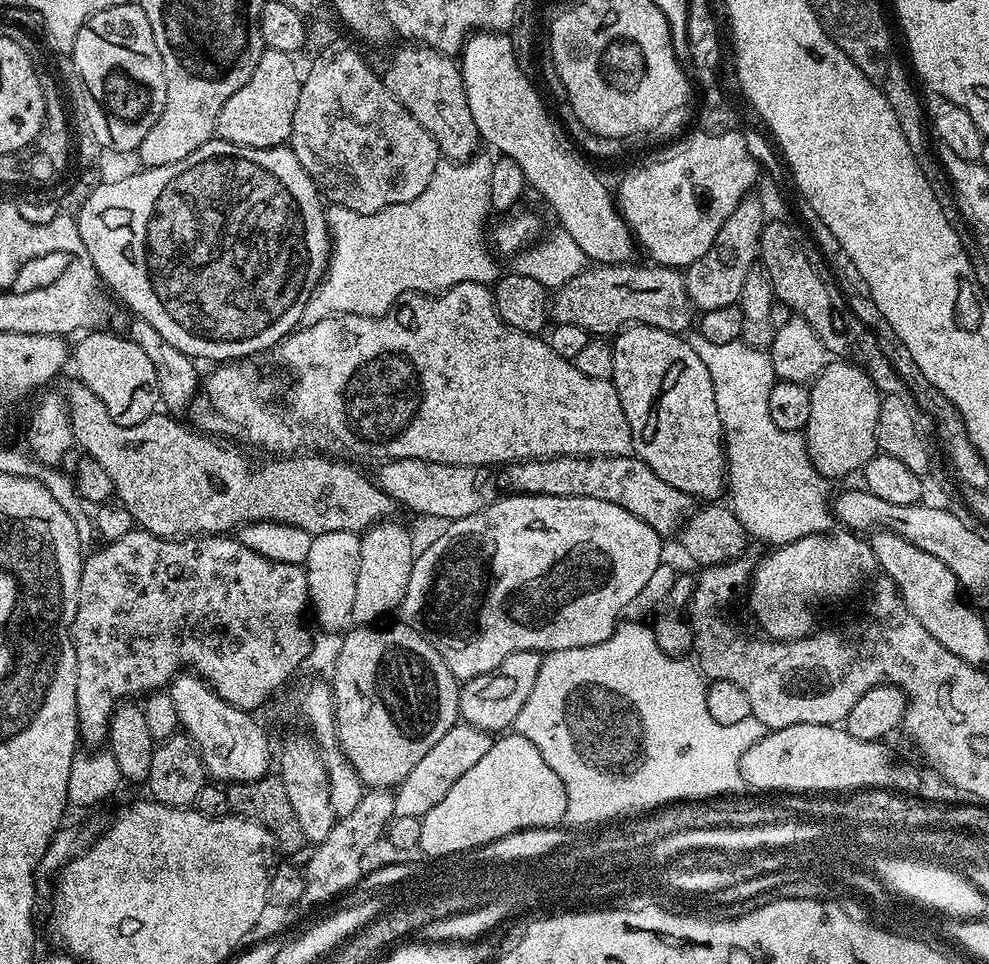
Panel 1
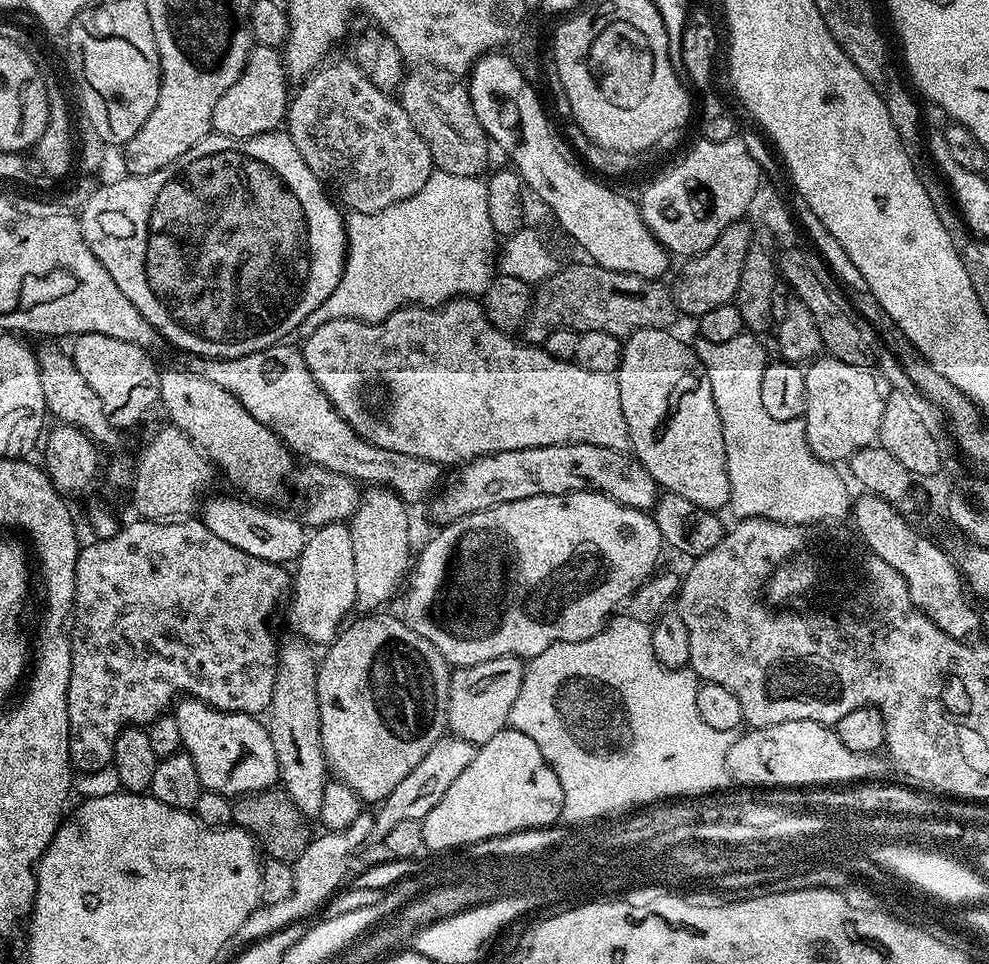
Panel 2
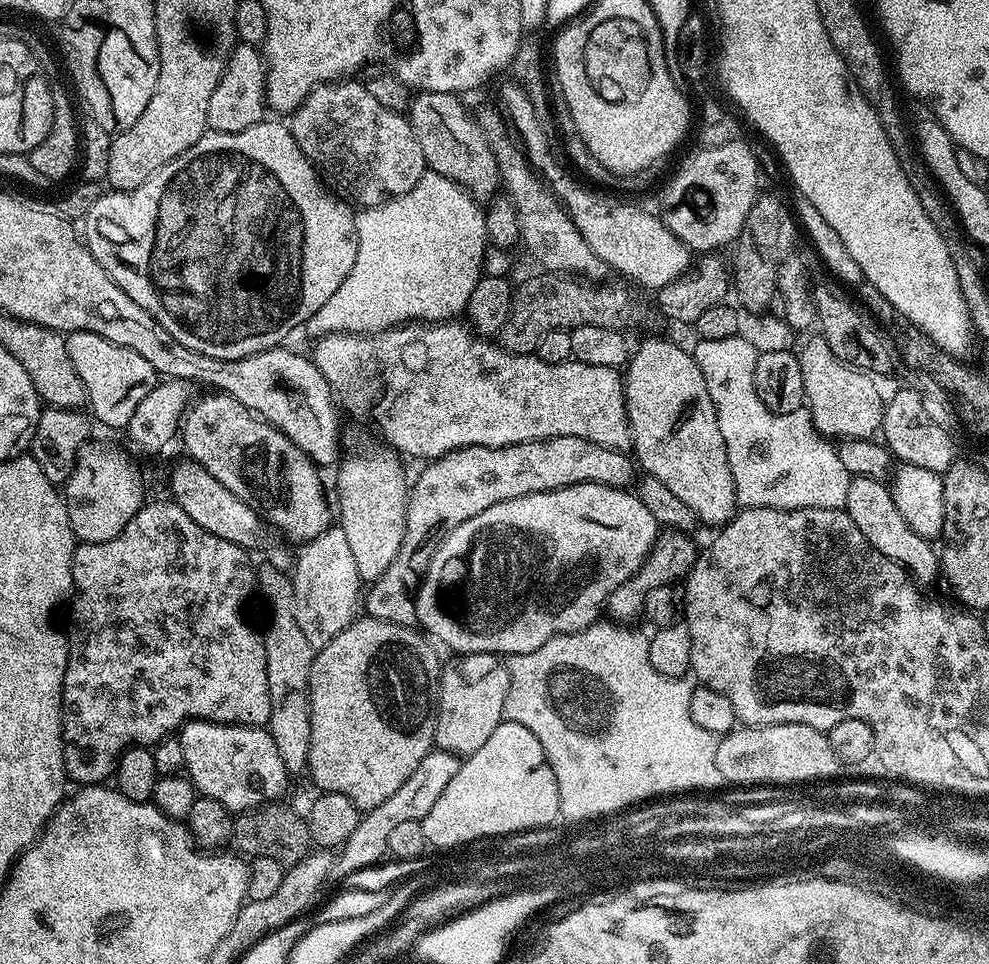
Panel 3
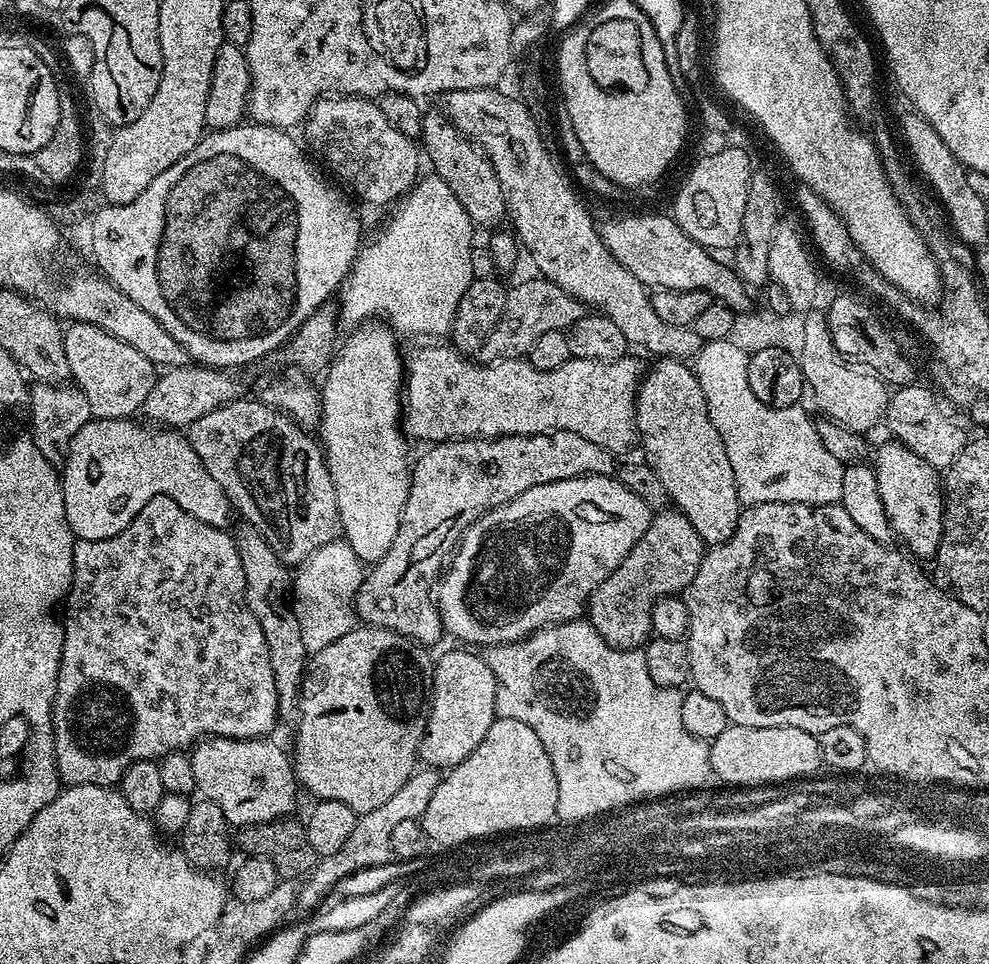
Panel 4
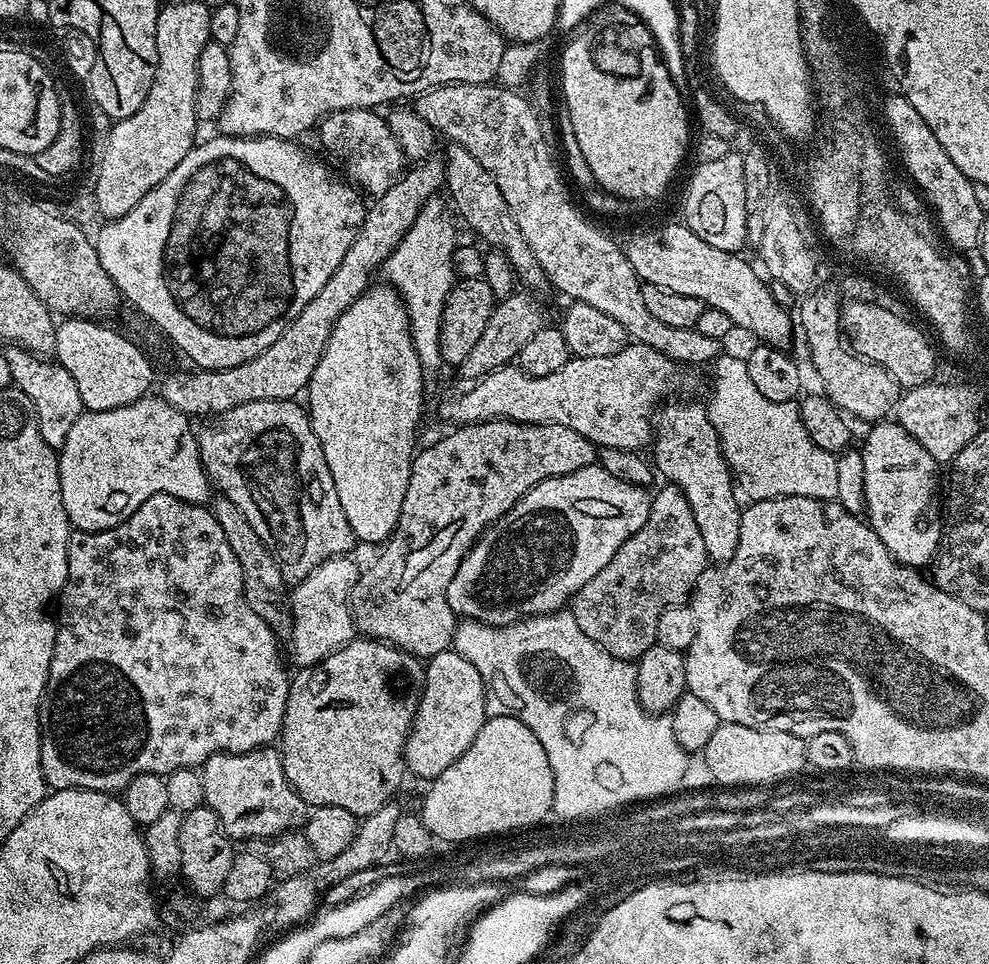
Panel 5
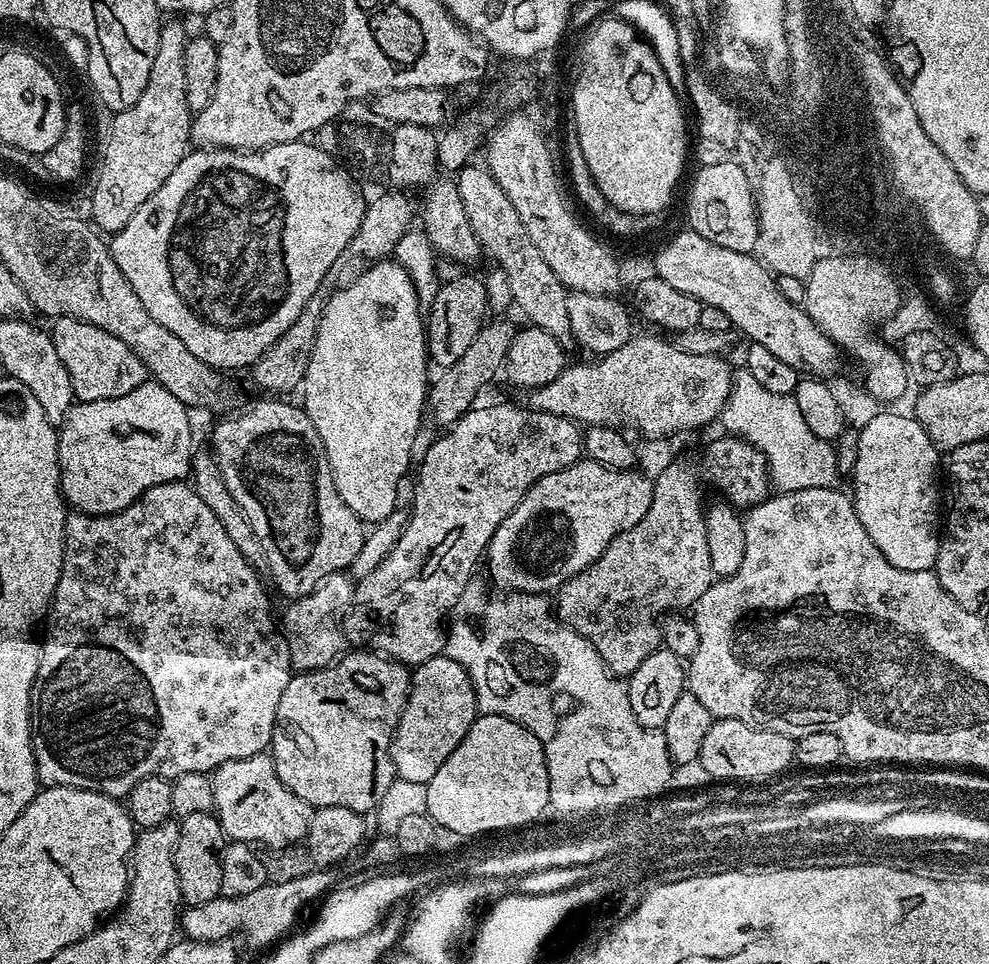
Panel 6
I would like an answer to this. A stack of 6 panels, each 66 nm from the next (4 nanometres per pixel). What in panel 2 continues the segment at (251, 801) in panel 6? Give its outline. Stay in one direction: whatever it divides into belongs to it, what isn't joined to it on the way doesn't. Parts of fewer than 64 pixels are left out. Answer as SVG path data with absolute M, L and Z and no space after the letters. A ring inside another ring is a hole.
M195 698L181 699L175 705L174 715L183 751L194 762L203 791L239 798L251 796L254 792L269 791L279 781L274 742L270 742L267 727L257 717L219 712L217 708L209 708Z

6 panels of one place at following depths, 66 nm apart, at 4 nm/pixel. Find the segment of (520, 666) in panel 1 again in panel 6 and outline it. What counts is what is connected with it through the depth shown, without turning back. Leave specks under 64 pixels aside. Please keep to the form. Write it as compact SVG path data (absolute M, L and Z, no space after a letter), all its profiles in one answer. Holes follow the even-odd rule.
M447 654L415 665L411 677L408 701L402 710L396 735L392 737L392 761L399 779L428 784L430 778L438 774L438 766L442 766L442 762L454 754L475 722L478 715L476 691L470 682L470 674L466 674L466 670Z

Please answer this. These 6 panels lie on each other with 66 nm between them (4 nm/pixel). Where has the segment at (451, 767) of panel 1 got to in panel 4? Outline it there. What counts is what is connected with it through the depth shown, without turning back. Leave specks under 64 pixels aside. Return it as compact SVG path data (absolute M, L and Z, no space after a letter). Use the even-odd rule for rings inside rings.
M427 766L421 767L413 772L412 777L388 801L382 802L382 806L357 815L354 831L351 832L348 841L339 850L334 850L334 854L319 857L316 867L303 877L296 893L297 905L301 909L303 907L308 908L307 910L319 909L333 895L335 886L342 878L368 867L380 867L389 863L393 859L390 833L398 827L398 822L410 822L423 817L426 806L430 806L430 798L434 798L434 790L440 785L441 779L439 771Z

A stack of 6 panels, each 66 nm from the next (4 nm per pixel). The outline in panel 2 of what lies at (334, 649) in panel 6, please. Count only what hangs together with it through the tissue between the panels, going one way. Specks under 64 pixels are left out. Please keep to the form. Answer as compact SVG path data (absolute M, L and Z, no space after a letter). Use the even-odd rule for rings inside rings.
M347 523L327 524L307 537L304 549L294 564L291 584L292 609L288 612L288 620L296 631L293 633L313 646L327 646L335 642L342 625L349 619L348 611L356 608L354 538Z

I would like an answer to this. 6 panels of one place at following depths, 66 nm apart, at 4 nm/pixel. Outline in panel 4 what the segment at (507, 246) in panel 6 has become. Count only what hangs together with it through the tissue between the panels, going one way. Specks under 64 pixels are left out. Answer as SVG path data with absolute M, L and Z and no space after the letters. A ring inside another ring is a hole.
M425 111L418 140L426 160L428 155L428 160L432 163L431 171L442 178L442 182L446 182L450 190L454 190L454 198L462 202L462 210L466 210L473 225L480 227L481 224L487 230L492 230L503 225L500 223L505 223L506 202L502 198L502 186L498 186L498 174L494 174L494 166L490 166L483 152L472 141L460 135L443 111Z

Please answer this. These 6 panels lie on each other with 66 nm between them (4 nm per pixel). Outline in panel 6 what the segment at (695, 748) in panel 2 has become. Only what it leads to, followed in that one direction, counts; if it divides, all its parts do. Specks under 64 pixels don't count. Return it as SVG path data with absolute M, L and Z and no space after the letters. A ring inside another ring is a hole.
M475 586L469 587L464 595L460 597L456 607L453 608L448 626L448 646L446 654L458 662L470 674L470 682L476 691L476 711L485 716L505 716L514 722L518 722L526 730L530 730L540 743L544 746L544 757L548 763L550 773L550 789L554 792L554 798L559 808L600 808L604 804L620 804L620 800L629 800L630 794L642 794L643 792L656 792L662 788L668 788L671 785L672 771L674 765L663 731L649 730L643 728L634 718L634 710L630 710L630 698L628 697L628 685L621 677L612 675L608 667L602 662L598 650L582 638L569 624L562 623L550 611L548 604L543 595L529 594L527 592L509 591L508 596L501 600L488 601L484 597L484 592Z

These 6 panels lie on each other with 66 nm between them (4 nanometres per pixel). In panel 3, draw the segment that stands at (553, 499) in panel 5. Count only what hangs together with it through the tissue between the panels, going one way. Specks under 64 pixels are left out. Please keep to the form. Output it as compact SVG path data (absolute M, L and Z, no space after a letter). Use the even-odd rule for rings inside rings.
M575 484L553 492L526 494L522 498L510 498L506 502L498 502L490 506L490 510L482 510L482 514L474 514L474 518L462 522L462 526L450 530L447 536L436 545L436 552L432 555L432 561L428 564L428 570L424 573L424 578L420 581L416 593L416 614L419 627L437 645L445 644L452 654L470 656L475 652L487 652L500 658L530 654L530 650L538 650L542 642L558 634L574 634L597 623L601 619L602 609L605 607L608 595L618 590L618 586L625 584L642 567L648 553L652 551L653 544L656 543L657 535L658 525L654 514L650 514L650 510L642 506L635 491L623 488L611 488L601 484Z

